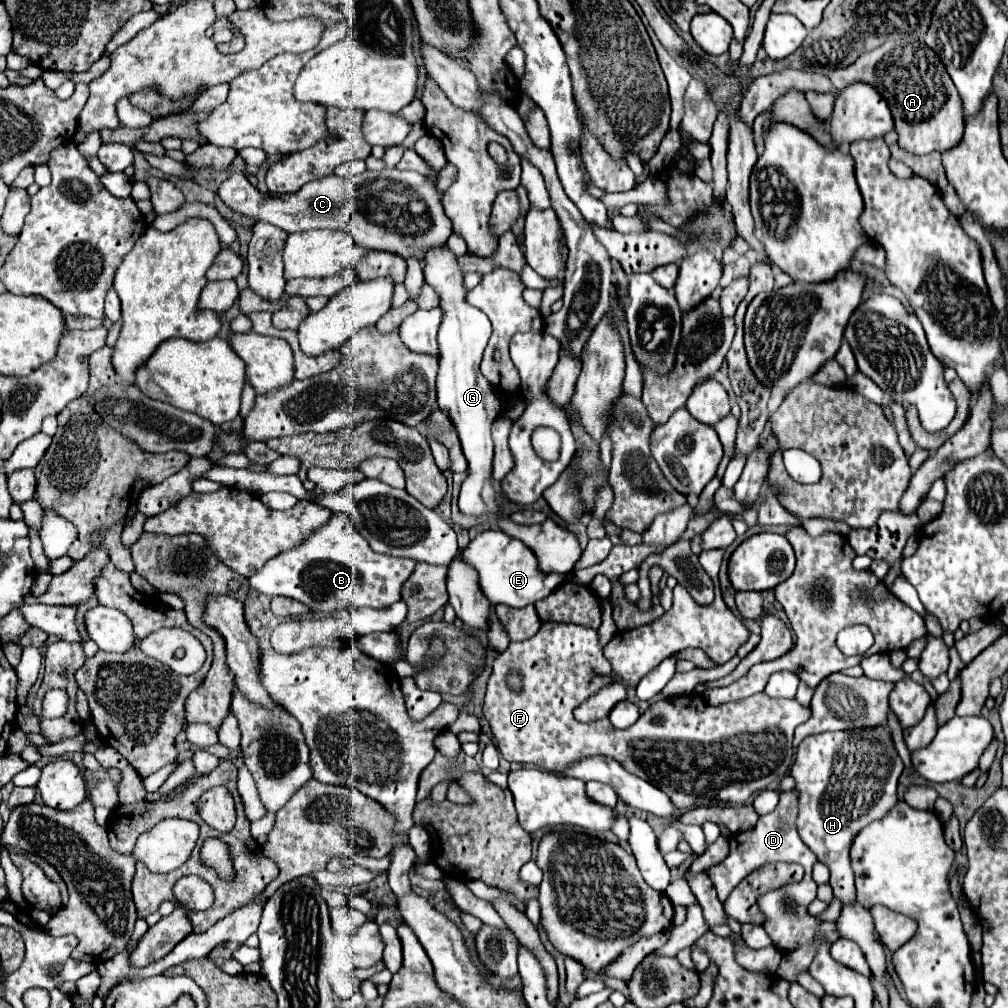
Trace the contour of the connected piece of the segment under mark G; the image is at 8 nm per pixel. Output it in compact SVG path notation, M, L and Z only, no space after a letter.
M444 244L440 248L428 248L424 254L424 280L434 292L440 296L442 308L442 324L438 330L438 350L440 350L440 368L438 368L438 406L446 410L458 430L464 456L468 460L468 478L462 484L458 506L468 516L486 516L494 514L500 516L500 508L496 506L496 492L492 488L492 456L494 444L490 436L490 428L496 420L500 408L500 394L498 390L482 376L480 360L484 346L490 338L490 322L484 312L476 310L466 302L466 286L464 274L458 266L456 254Z

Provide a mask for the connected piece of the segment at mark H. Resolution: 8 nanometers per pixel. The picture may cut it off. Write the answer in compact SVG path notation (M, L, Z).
M886 726L876 728L858 728L858 730L840 730L840 732L822 732L808 736L800 742L796 750L796 760L790 768L790 774L796 778L798 798L798 834L814 850L818 860L830 868L830 886L834 890L834 898L842 902L842 906L852 906L856 902L854 890L854 874L848 862L848 850L852 838L860 828L868 826L874 820L880 820L894 804L896 804L896 786L898 778L904 770L904 764L894 748L890 730Z

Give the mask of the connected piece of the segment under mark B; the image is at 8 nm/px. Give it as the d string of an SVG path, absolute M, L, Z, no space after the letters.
M332 514L326 524L322 524L318 530L314 530L302 544L294 546L292 550L284 550L270 558L262 570L252 574L248 578L248 586L254 592L266 594L266 596L288 596L294 600L304 602L310 610L320 614L334 614L348 606L372 606L372 608L388 608L390 604L400 600L400 588L412 574L416 562L412 560L400 560L400 558L388 558L386 554L376 554L364 538L354 530L352 522L346 514Z

